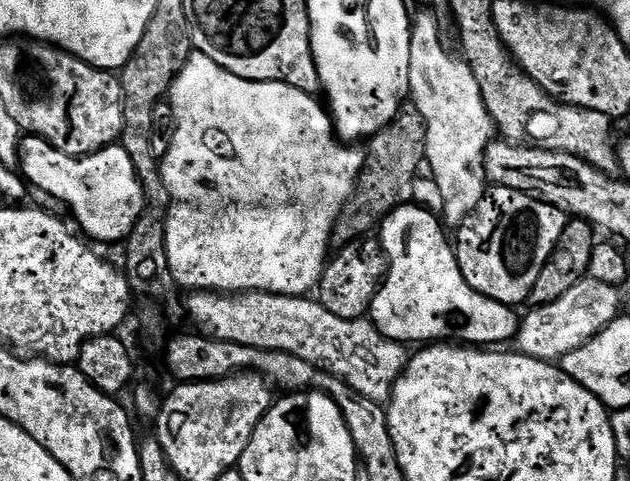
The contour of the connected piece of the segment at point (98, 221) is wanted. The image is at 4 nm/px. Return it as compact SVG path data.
M26 135L18 143L18 160L21 176L31 186L34 184L36 188L51 193L56 200L63 201L74 212L79 225L77 228L87 238L125 242L146 208L141 181L128 151L120 143L109 145L98 153L90 153L87 157L73 157L52 147L42 137Z

